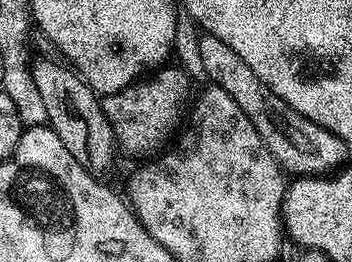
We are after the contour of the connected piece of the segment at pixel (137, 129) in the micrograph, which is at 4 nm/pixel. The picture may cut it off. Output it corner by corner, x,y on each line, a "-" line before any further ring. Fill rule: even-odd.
165,65
149,73
143,80
131,82
116,94
103,95
104,115
112,125
112,136
119,149
121,146
128,154
152,156
163,151
169,145
173,135
177,133
182,115
189,109
190,94
188,98
187,72
172,65
-
180,113
182,113
181,118
-
168,137
170,137
169,142

